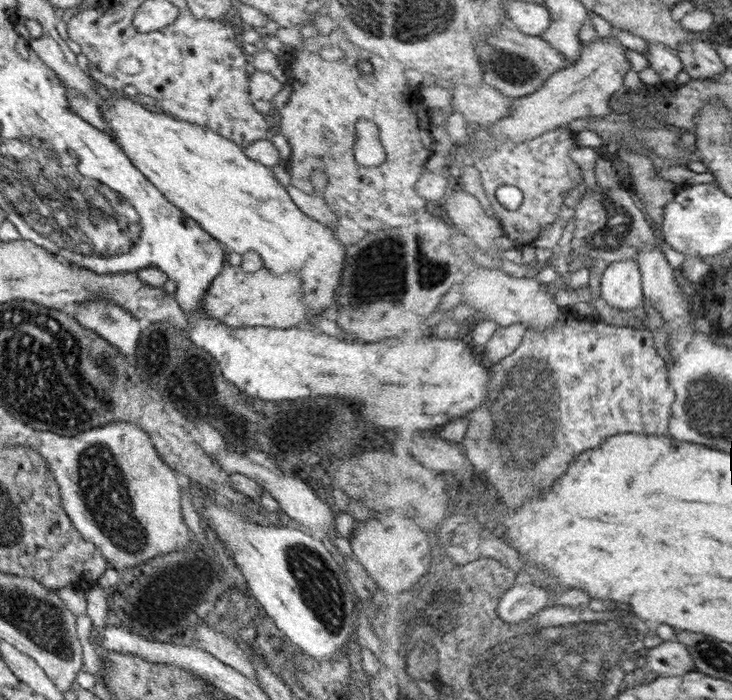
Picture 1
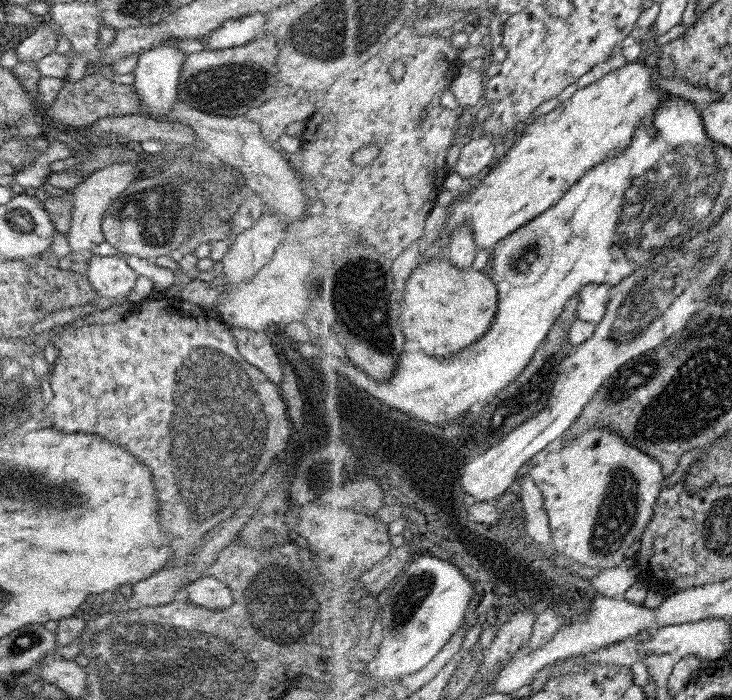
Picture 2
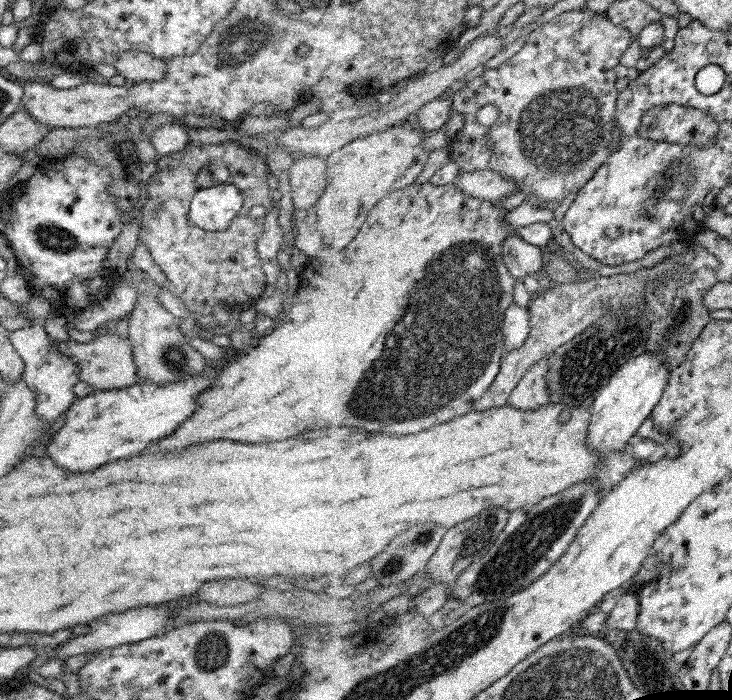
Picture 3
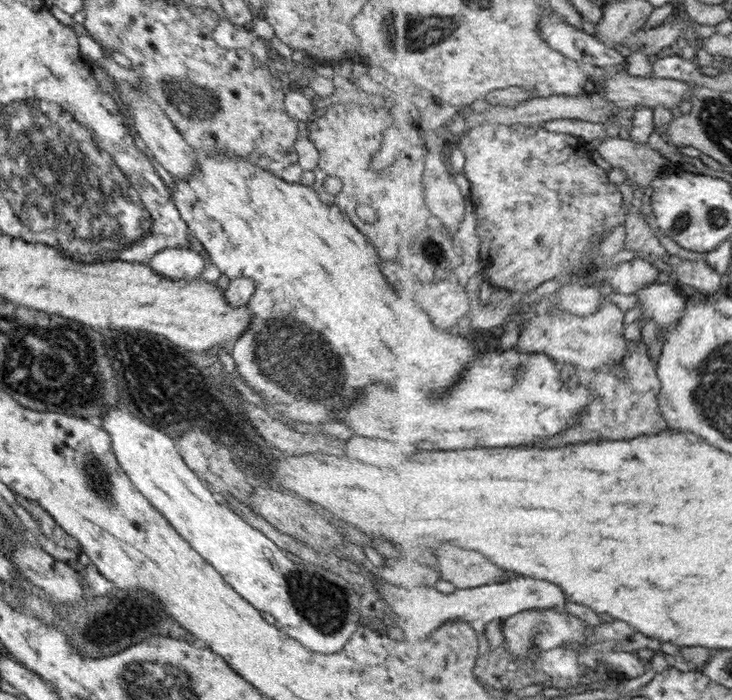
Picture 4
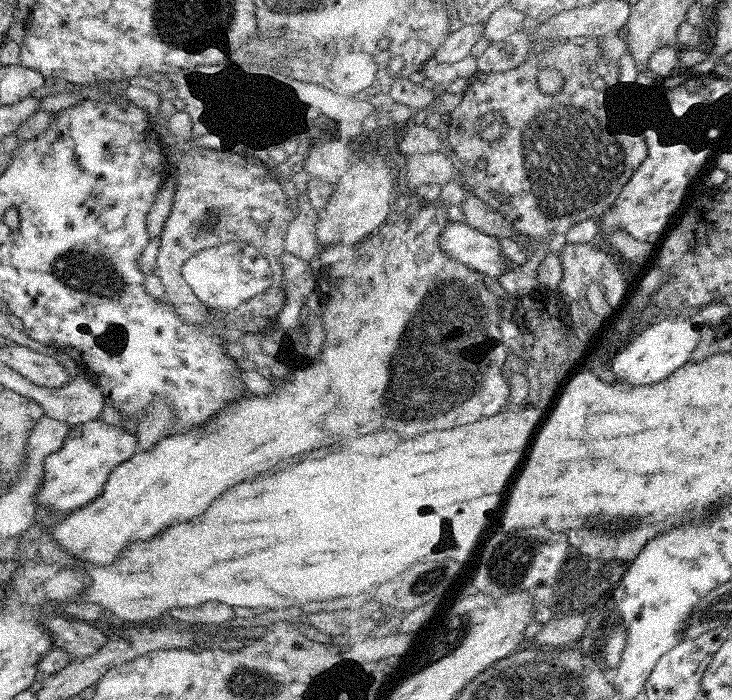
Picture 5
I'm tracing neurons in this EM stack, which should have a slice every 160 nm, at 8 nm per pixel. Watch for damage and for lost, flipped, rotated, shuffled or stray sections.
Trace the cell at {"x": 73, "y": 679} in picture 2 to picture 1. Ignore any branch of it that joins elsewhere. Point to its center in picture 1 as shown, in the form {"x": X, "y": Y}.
{"x": 672, "y": 658}

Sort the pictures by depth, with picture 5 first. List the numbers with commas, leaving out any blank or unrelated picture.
5, 3, 4, 1, 2

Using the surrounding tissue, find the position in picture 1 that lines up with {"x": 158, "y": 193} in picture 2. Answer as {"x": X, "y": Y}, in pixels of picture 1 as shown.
{"x": 579, "y": 185}

